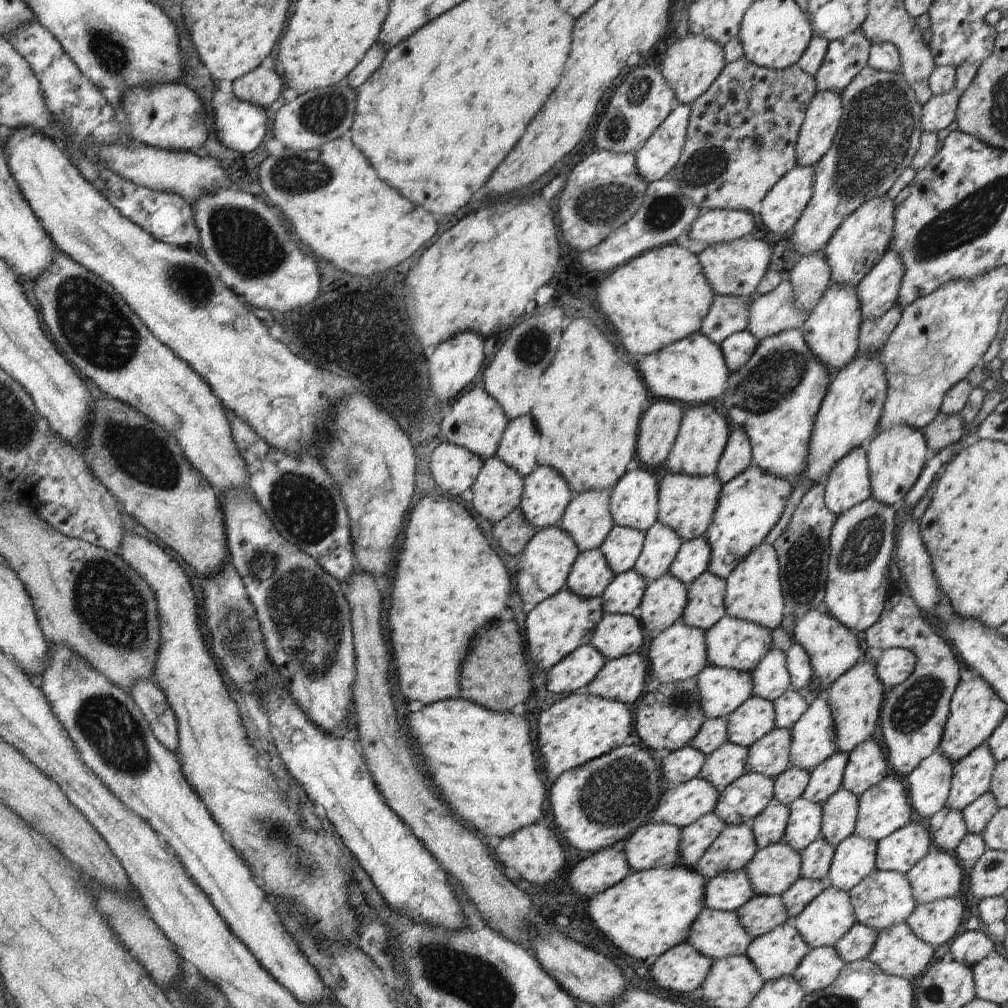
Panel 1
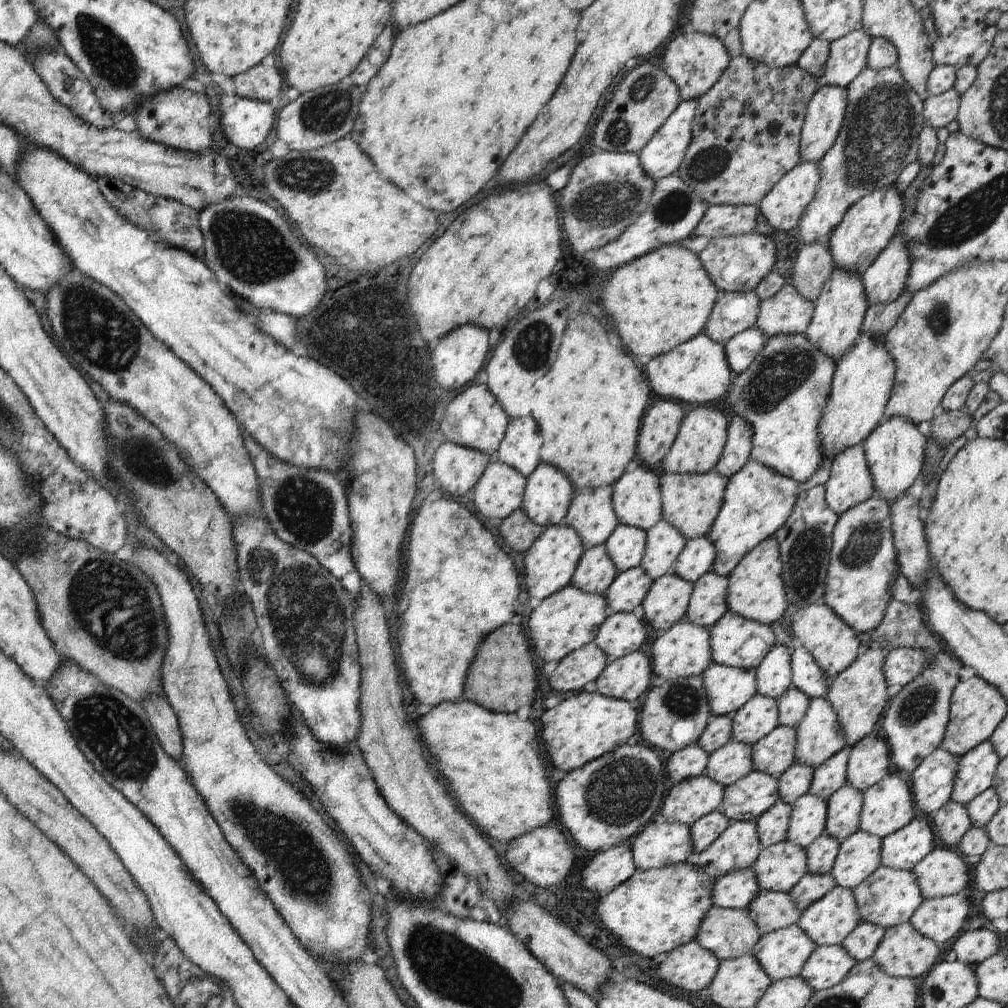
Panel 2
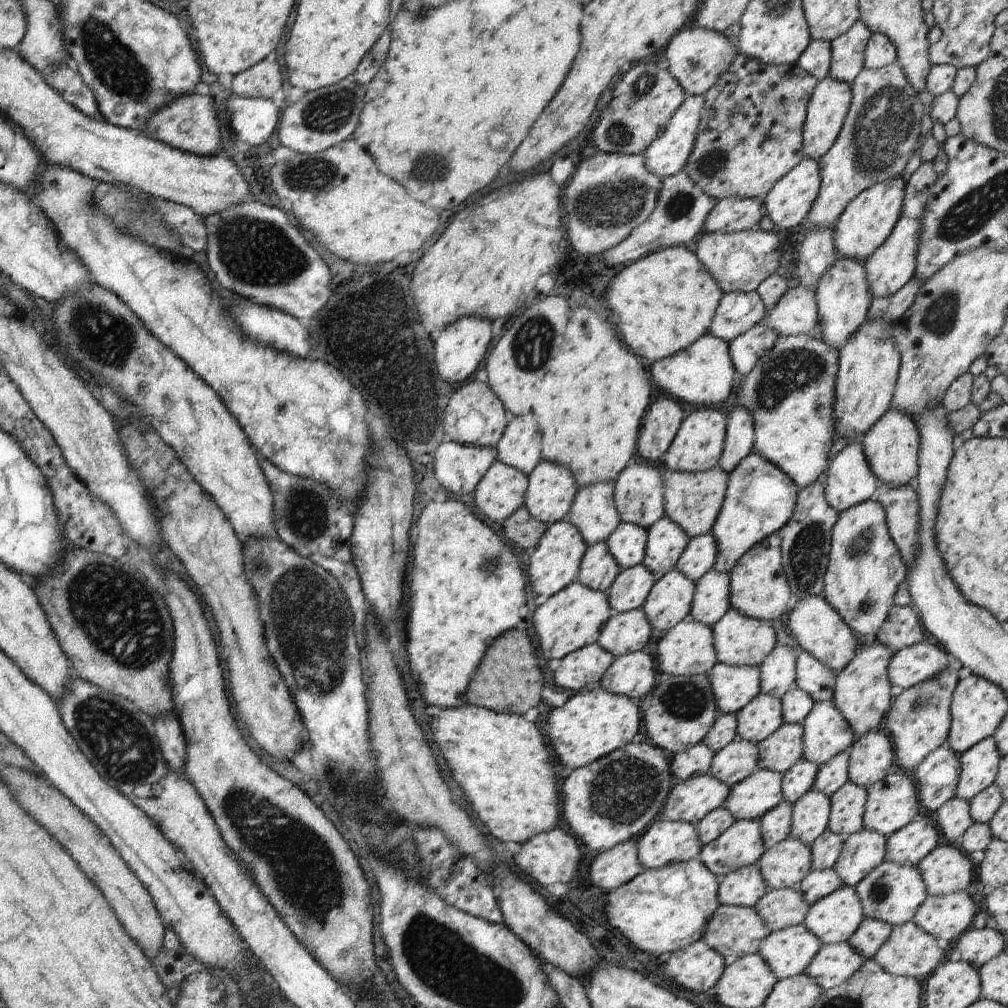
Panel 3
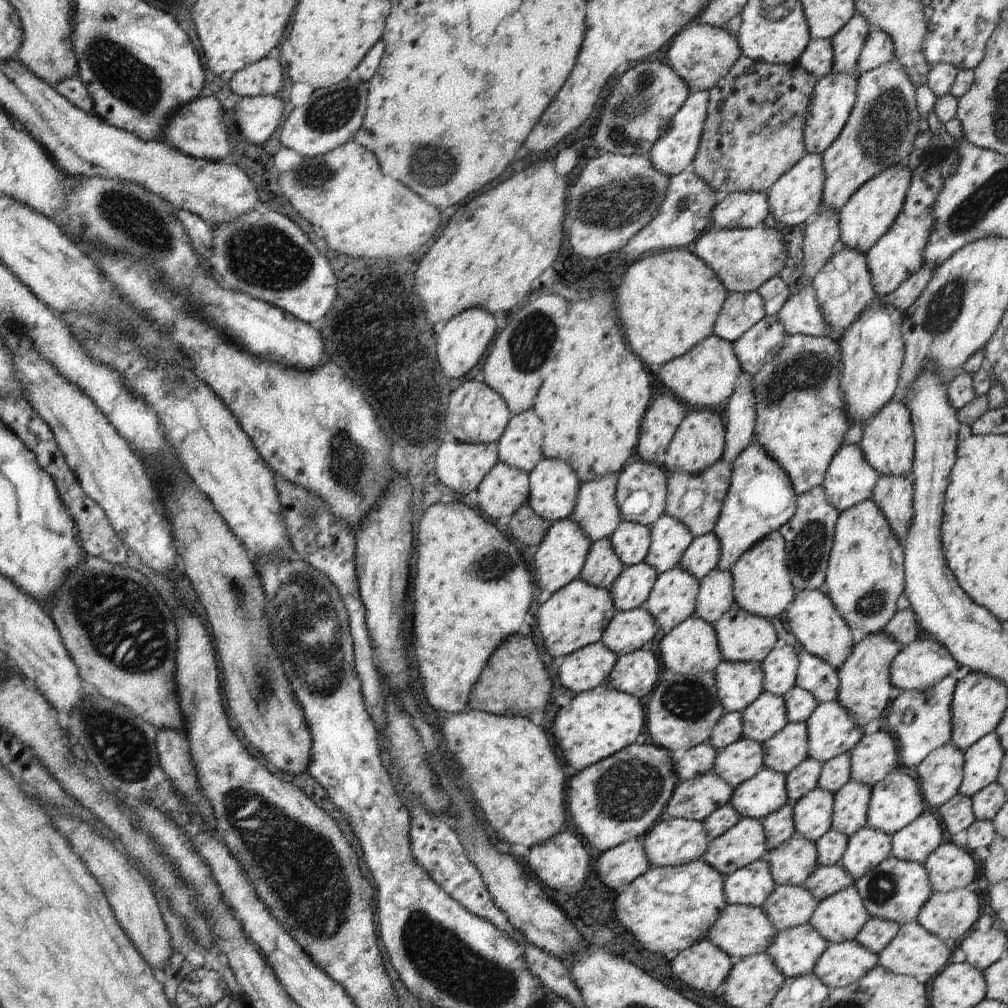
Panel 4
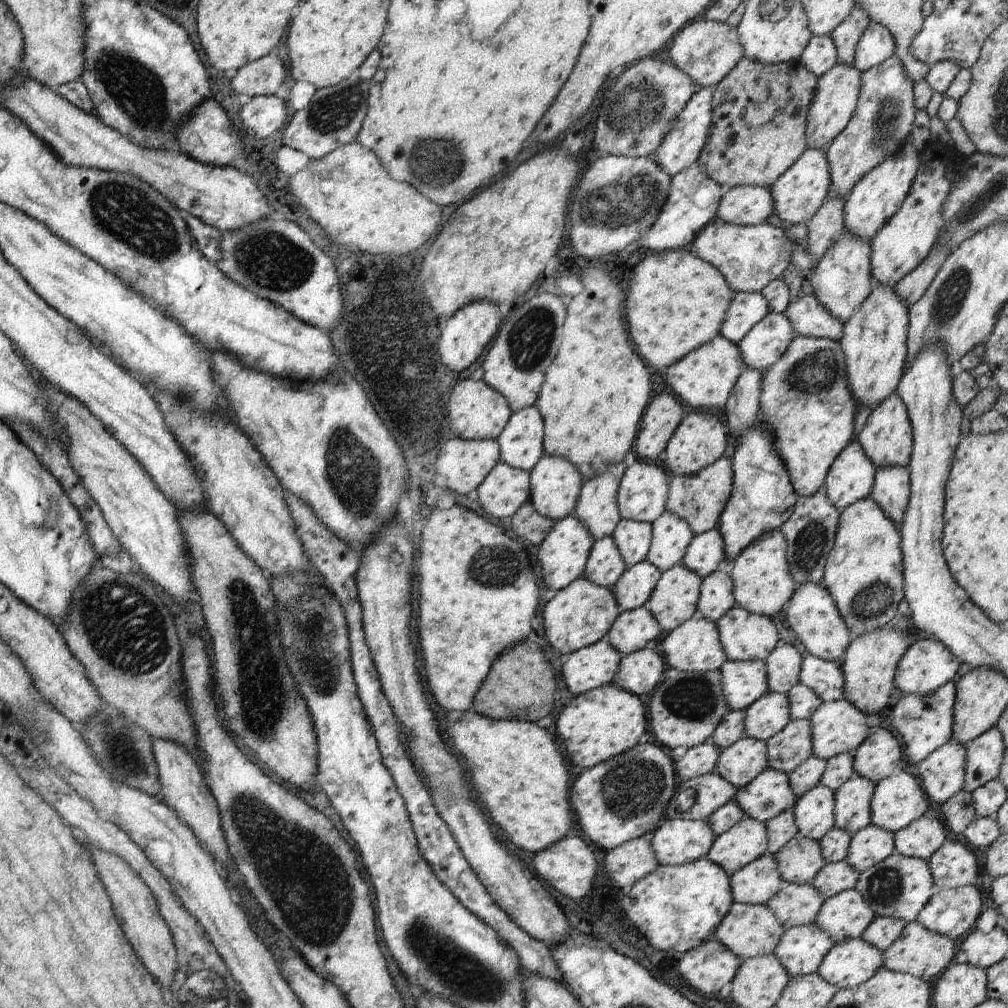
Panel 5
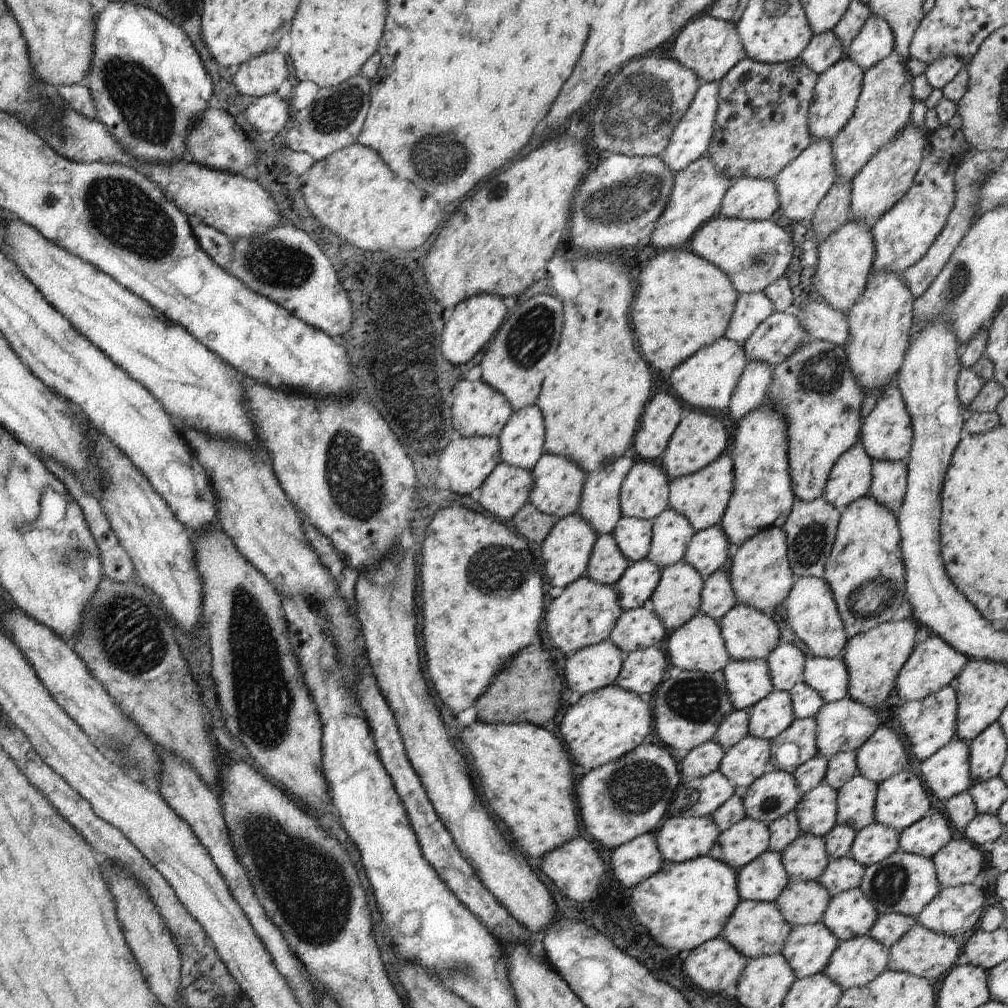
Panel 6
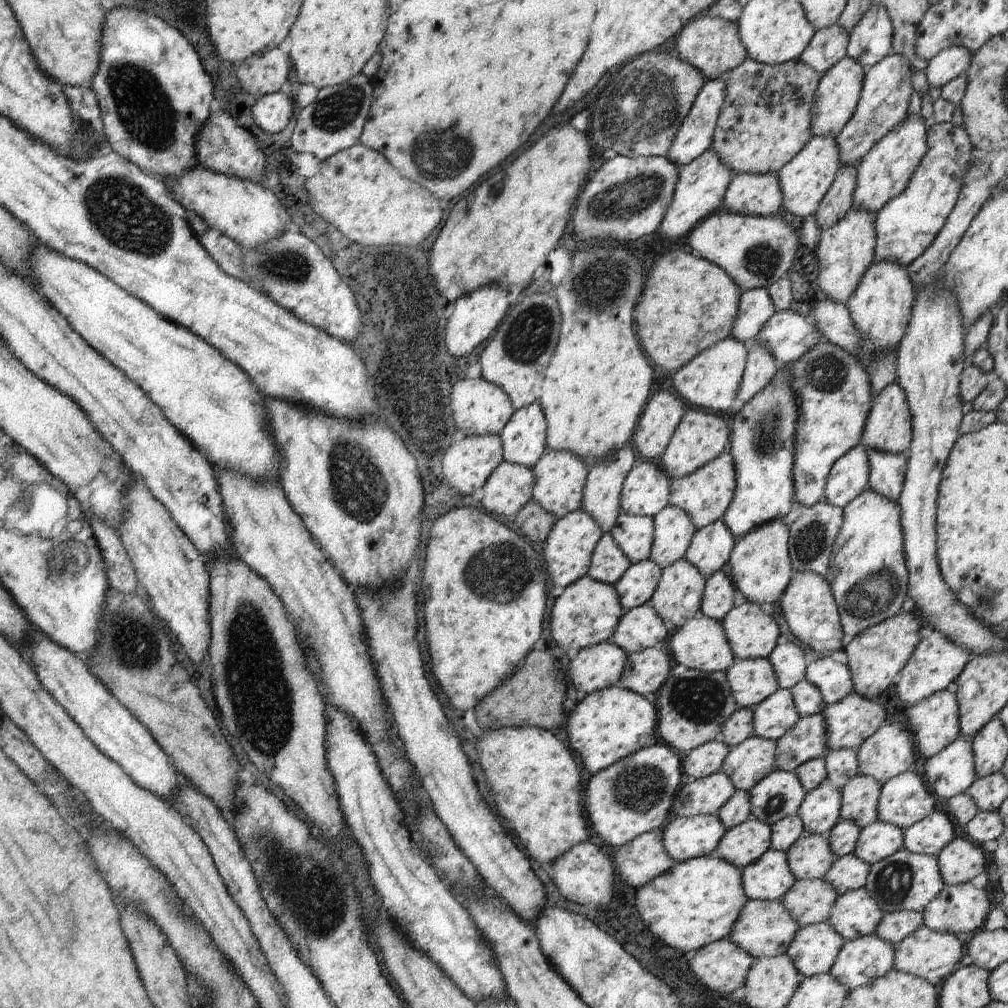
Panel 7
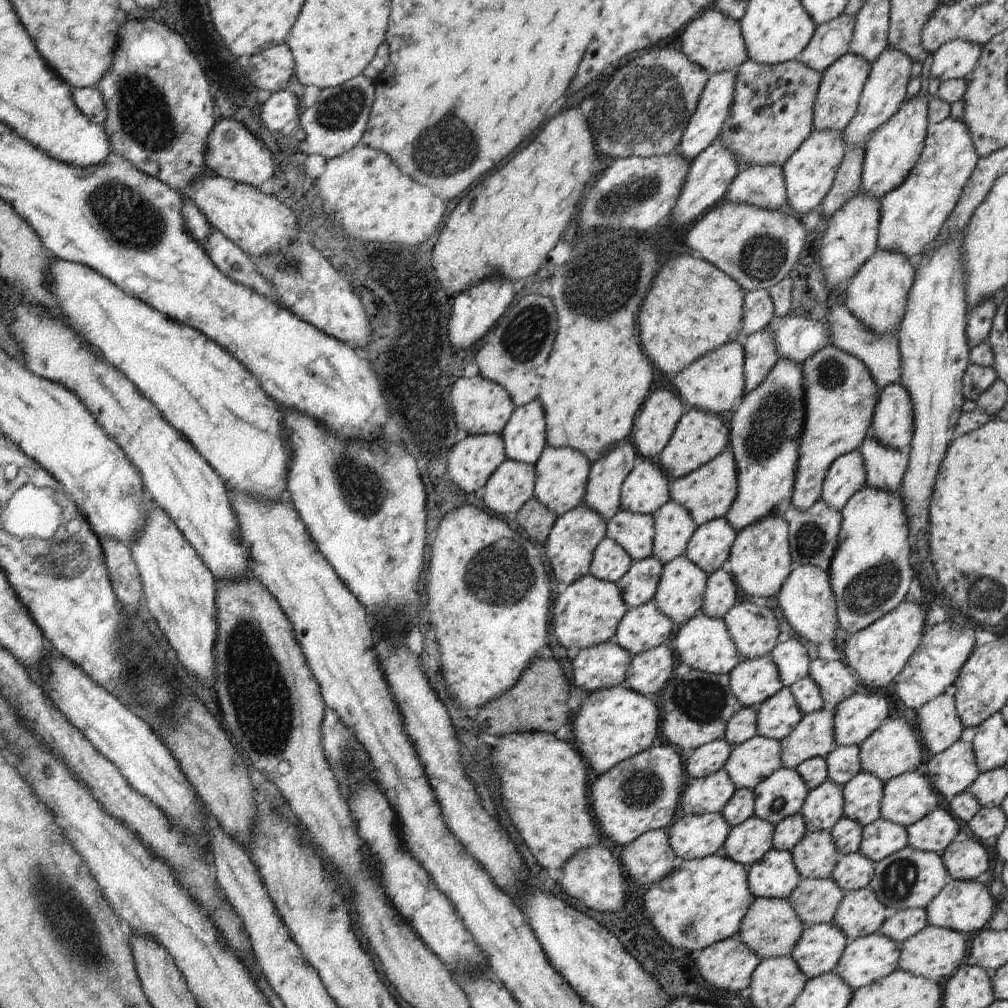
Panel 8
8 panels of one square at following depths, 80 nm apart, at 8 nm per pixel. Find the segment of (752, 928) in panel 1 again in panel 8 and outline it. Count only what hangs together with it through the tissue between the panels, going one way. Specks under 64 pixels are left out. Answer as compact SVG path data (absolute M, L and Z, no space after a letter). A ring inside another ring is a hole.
M801 877L798 886L795 886L787 899L798 918L809 927L832 921L839 902L845 894L846 891L842 890L831 878Z

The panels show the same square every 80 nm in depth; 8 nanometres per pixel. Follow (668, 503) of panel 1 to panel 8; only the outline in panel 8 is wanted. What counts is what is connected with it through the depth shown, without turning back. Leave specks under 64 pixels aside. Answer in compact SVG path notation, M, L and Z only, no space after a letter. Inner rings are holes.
M730 448L724 449L716 458L698 467L694 472L672 480L669 498L684 506L696 526L724 517L737 495L737 466Z

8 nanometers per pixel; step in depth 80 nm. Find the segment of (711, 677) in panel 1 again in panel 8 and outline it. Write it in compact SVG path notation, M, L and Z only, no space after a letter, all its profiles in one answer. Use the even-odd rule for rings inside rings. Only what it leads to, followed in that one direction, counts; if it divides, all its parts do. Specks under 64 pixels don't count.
M772 657L744 659L729 672L729 687L742 706L756 708L784 687Z

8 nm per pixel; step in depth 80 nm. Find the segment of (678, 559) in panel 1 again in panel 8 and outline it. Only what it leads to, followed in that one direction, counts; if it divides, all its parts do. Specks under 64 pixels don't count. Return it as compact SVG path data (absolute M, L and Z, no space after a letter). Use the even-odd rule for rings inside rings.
M720 517L697 527L688 541L685 555L707 575L716 572L729 559L737 532Z

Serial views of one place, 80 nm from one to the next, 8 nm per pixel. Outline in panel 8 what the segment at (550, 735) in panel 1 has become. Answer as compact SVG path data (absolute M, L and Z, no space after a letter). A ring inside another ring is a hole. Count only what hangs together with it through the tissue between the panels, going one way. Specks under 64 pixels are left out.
M618 685L589 693L580 710L573 714L571 726L574 748L586 761L588 768L601 775L619 762L656 744L660 712L646 696Z

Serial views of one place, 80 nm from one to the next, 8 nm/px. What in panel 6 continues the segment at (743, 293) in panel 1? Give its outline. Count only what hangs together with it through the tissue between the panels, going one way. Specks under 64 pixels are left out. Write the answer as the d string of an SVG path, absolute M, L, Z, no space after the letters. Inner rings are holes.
M721 214L704 222L688 244L693 254L718 266L740 293L763 292L786 276L794 253L793 236L773 220L741 220Z

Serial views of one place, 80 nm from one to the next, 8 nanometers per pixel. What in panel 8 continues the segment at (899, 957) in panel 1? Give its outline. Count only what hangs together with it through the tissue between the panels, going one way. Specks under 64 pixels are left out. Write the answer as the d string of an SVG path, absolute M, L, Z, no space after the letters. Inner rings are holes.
M926 925L907 941L898 944L899 968L938 983L942 978L948 978L958 970L960 960L966 954L966 939L962 932Z

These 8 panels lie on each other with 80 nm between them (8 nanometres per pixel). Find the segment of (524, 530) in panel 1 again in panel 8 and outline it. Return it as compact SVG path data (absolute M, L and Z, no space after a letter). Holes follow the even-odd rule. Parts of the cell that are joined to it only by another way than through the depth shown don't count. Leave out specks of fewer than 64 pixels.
M534 496L517 512L516 522L523 528L530 538L544 542L553 528L557 514L548 510Z

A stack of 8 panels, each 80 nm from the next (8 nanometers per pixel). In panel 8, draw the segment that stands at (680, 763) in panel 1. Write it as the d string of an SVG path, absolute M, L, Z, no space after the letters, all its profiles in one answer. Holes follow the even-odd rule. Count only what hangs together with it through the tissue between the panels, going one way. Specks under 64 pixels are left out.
M723 738L699 746L692 755L686 757L685 770L695 779L714 774L724 768L732 749Z

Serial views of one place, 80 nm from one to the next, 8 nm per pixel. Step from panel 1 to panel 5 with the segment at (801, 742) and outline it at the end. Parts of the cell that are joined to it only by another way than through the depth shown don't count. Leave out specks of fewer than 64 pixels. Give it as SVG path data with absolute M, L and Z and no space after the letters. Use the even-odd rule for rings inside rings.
M845 697L834 702L823 702L809 719L810 730L812 730L813 756L828 761L838 754L852 753L872 734L867 725L868 716L856 706L852 706Z

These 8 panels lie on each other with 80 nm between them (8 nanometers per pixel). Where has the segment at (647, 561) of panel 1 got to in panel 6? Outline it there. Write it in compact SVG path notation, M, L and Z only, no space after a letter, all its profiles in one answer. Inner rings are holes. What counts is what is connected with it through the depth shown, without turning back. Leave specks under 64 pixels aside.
M666 509L654 518L651 548L647 559L660 571L683 561L695 531L682 514Z

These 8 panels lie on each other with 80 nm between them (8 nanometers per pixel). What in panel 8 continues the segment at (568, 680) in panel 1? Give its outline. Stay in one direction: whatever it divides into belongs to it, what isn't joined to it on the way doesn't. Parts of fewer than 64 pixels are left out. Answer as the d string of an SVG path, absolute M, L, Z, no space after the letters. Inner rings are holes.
M614 640L580 649L572 661L574 684L588 693L618 686L630 661L631 654Z

